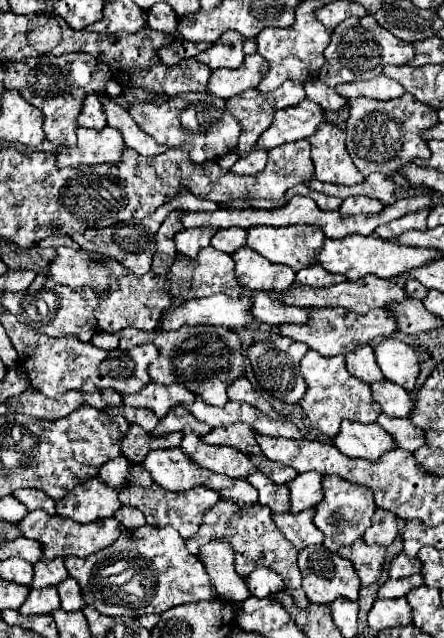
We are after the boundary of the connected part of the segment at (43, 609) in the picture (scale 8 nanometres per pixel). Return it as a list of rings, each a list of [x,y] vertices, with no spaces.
[[[46,587],[46,589],[30,589],[28,599],[20,607],[22,615],[42,615],[42,613],[52,613],[60,607],[58,591],[56,587]]]

